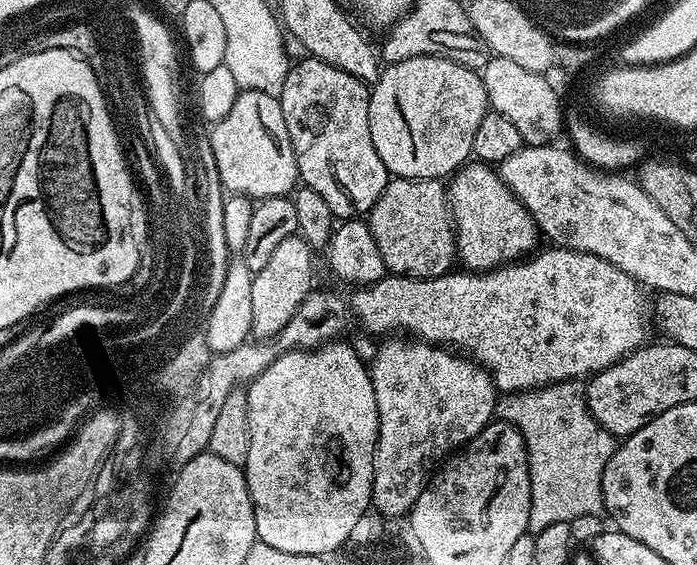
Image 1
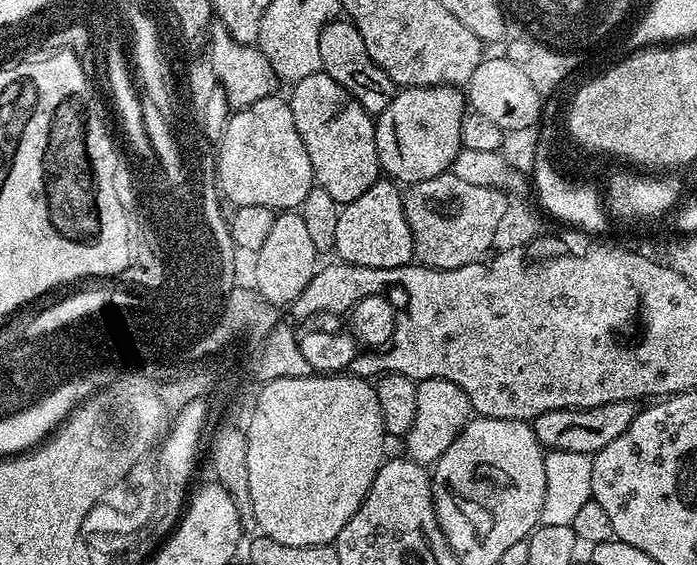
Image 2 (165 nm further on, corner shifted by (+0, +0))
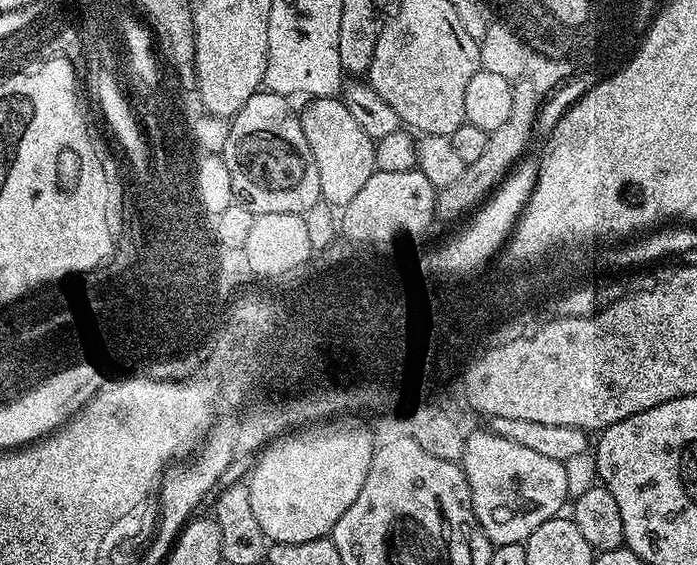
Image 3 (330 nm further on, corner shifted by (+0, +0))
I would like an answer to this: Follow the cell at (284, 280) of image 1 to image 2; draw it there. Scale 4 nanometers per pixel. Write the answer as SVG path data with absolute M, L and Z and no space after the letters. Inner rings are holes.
M284 210L277 215L274 226L270 226L270 234L257 254L257 286L255 291L259 297L277 306L290 306L306 290L310 278L318 271L318 253L313 240L309 237L306 226L302 222L299 211Z

